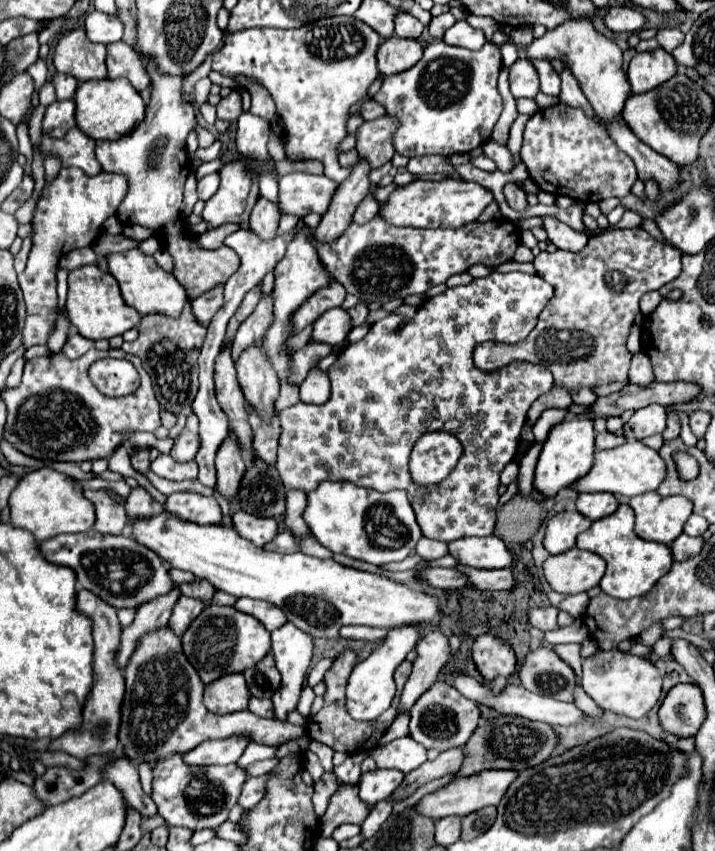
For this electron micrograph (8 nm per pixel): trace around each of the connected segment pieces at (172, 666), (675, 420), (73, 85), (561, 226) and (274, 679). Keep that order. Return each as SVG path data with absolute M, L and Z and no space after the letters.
M169 625L153 629L153 633L151 631L143 633L143 637L135 645L135 651L125 667L125 683L127 683L127 691L125 691L125 699L123 699L123 707L121 707L123 717L121 717L119 741L123 745L125 755L133 761L139 761L139 763L141 761L157 761L157 759L163 759L173 753L187 753L195 745L199 745L207 739L223 739L223 737L237 735L237 733L249 733L253 741L263 743L263 745L287 743L289 739L295 739L295 737L301 737L307 733L305 727L295 727L291 723L279 725L279 721L255 717L247 709L227 713L227 715L215 715L215 713L207 711L201 701L203 681L199 679L199 673L195 673L195 667L187 661L183 647L181 647L181 637L177 637Z
M667 413L667 429L663 431L665 439L677 439L681 431L681 421L677 413Z
M55 73L53 79L51 79L51 83L55 87L55 93L57 93L57 99L59 101L73 99L75 89L77 89L77 79L75 77L69 77L65 73Z
M545 217L545 219L543 219L543 225L545 225L545 229L547 229L549 241L551 241L553 245L557 245L557 249L571 251L571 253L579 253L579 251L587 245L587 241L589 241L583 233L573 231L569 225L557 221L555 217Z
M267 653L257 665L249 667L243 671L245 679L247 679L247 687L251 691L251 695L255 697L271 697L271 693L275 693L275 689L279 687L279 671L275 667L275 659L273 653Z

